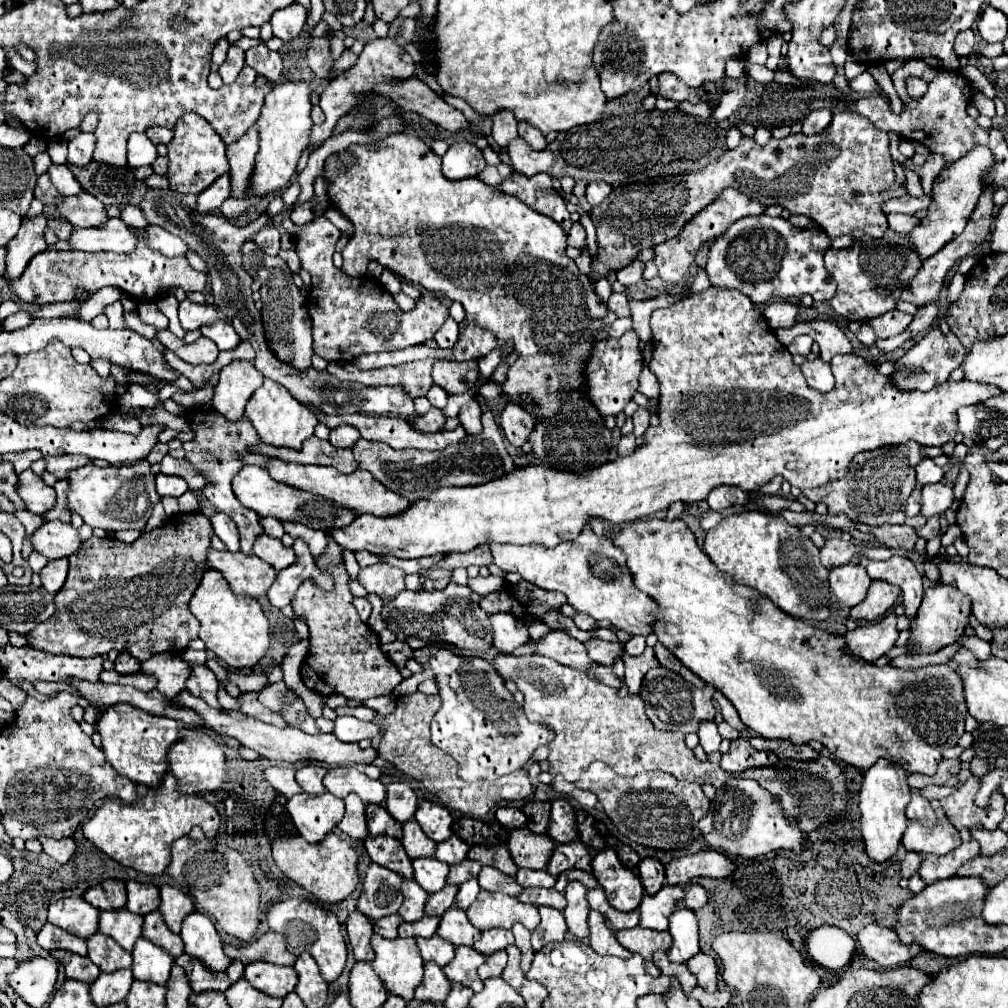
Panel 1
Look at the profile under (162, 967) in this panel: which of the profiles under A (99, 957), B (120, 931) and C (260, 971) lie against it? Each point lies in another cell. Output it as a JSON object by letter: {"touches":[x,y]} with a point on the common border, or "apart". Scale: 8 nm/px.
{"A":{"touches":[131,960]},"B":{"touches":[134,944]},"C":"apart"}

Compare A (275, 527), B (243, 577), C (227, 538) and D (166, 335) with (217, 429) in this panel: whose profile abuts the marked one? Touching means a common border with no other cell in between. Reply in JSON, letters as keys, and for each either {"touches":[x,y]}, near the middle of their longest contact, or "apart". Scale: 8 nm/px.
{"A":{"touches":[260,525]},"B":{"touches":[246,553]},"C":{"touches":[235,524]},"D":"apart"}

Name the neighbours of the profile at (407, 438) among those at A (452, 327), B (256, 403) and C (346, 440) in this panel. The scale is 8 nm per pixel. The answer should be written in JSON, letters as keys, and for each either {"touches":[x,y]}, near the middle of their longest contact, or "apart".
{"A":"apart","B":{"touches":[314,413]},"C":{"touches":[349,425]}}

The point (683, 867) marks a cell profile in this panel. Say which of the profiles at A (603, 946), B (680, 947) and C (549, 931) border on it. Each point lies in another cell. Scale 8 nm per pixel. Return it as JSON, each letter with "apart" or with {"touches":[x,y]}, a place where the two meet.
{"A":"apart","B":"apart","C":"apart"}

